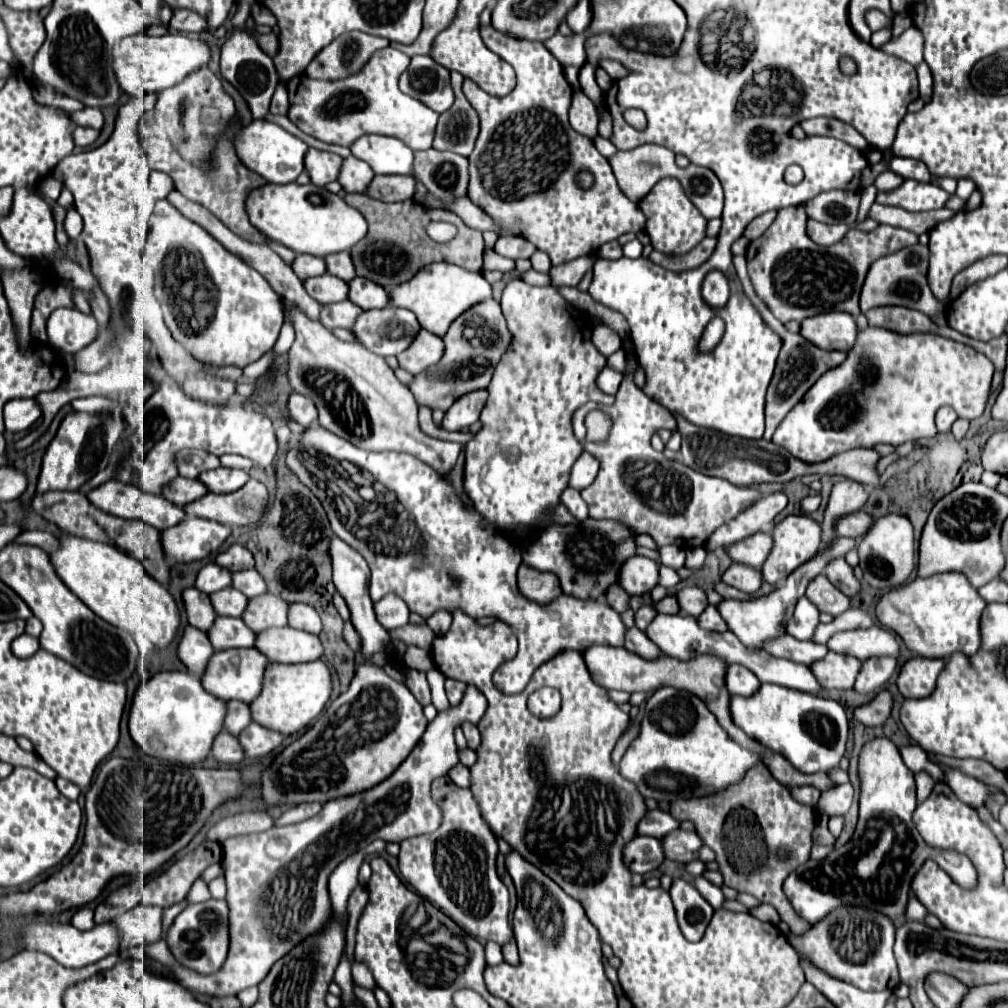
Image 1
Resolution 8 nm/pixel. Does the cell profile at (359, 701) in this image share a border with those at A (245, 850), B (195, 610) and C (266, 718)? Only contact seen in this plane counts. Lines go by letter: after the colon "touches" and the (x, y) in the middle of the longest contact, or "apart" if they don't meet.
A: touches (384, 778)
B: apart
C: touches (319, 715)

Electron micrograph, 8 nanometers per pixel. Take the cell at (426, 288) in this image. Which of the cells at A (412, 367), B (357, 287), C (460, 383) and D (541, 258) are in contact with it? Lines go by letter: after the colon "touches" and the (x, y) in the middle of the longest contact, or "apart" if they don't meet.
A: touches (432, 332)
B: touches (388, 296)
C: touches (462, 312)
D: apart

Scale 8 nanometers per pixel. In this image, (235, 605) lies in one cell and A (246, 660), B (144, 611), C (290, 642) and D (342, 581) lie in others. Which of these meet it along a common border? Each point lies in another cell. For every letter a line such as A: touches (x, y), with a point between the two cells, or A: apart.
A: apart
B: apart
C: apart
D: apart

